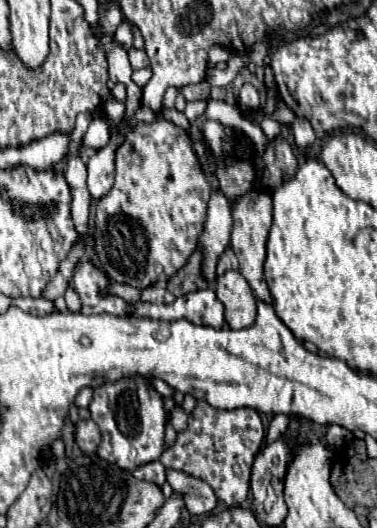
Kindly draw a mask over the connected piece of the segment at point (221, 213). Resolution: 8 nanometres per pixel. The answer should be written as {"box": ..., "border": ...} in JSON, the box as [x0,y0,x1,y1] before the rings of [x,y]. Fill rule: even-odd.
{"box":[199,191,231,283],"border":[[[213,191],[211,201],[209,201],[209,211],[207,211],[207,221],[203,235],[199,239],[199,245],[203,247],[205,261],[203,261],[203,277],[213,283],[215,281],[215,265],[219,255],[227,249],[229,245],[229,235],[231,235],[231,207],[229,201],[221,191]]]}

